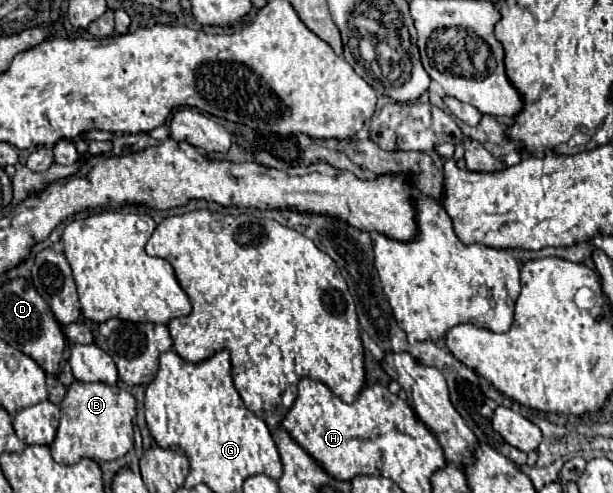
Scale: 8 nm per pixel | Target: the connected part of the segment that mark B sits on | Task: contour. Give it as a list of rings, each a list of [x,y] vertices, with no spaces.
[[[83,382],[71,384],[61,402],[63,416],[55,442],[51,444],[53,460],[59,464],[77,464],[81,458],[107,462],[125,456],[133,448],[133,418],[137,414],[135,406],[135,398],[117,386]]]

